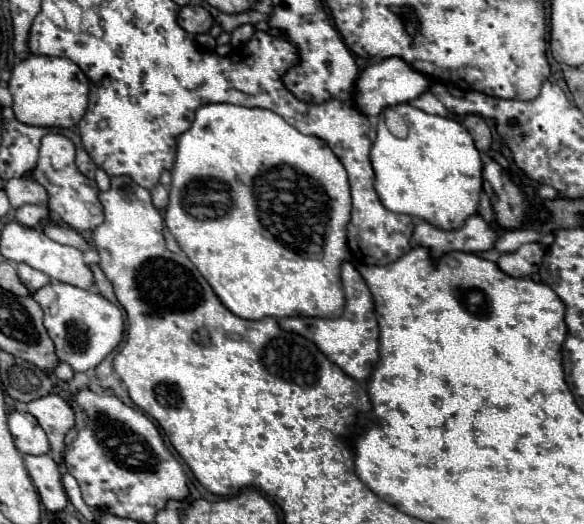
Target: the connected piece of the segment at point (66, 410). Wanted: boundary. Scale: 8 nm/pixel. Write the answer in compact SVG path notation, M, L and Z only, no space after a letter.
M48 393L36 401L30 401L26 405L26 411L36 417L40 427L46 431L50 439L50 455L56 463L62 463L62 451L64 451L64 435L74 427L74 411L68 401L64 401L60 395Z

